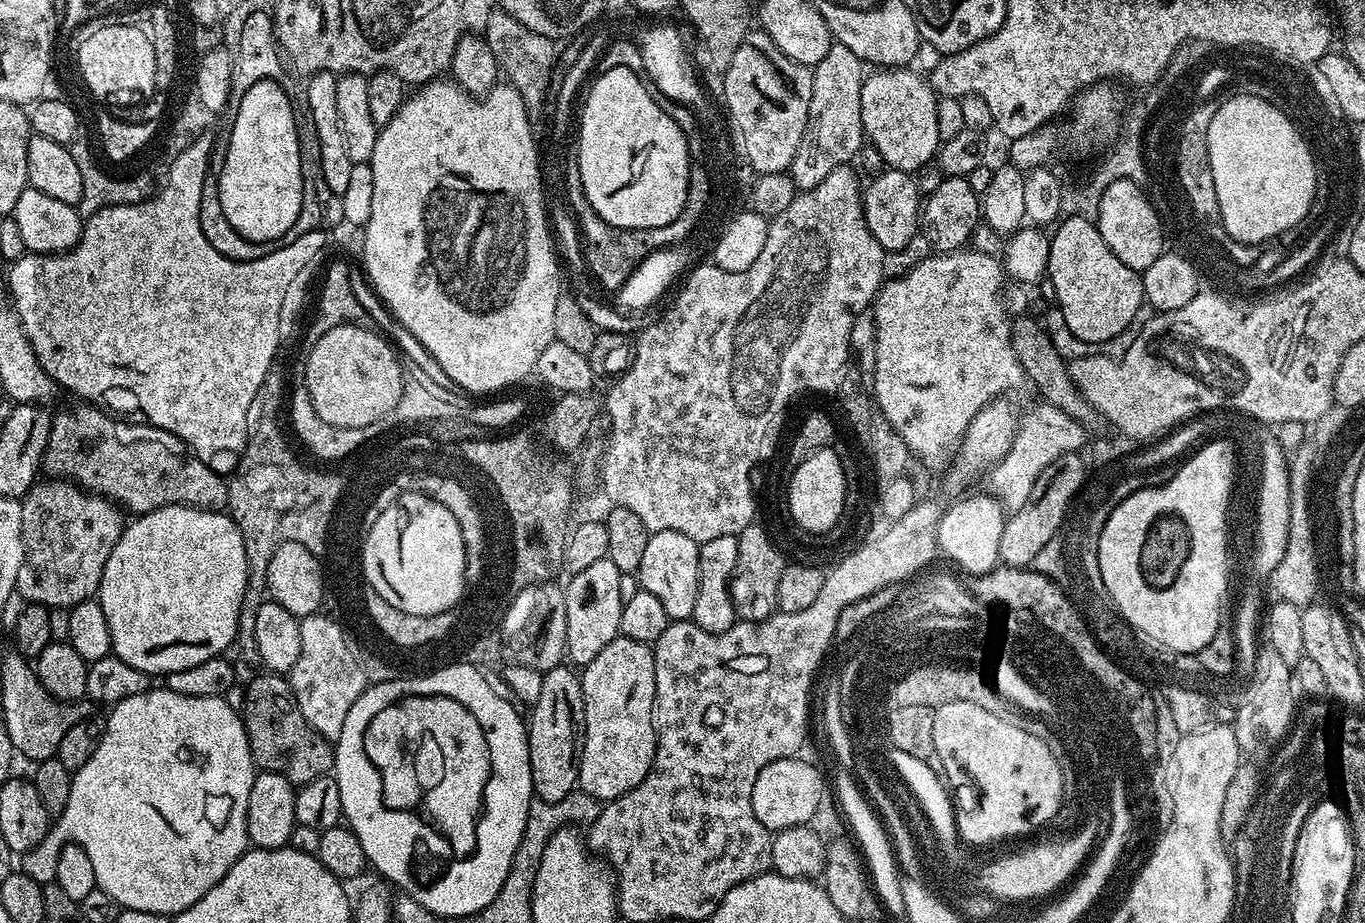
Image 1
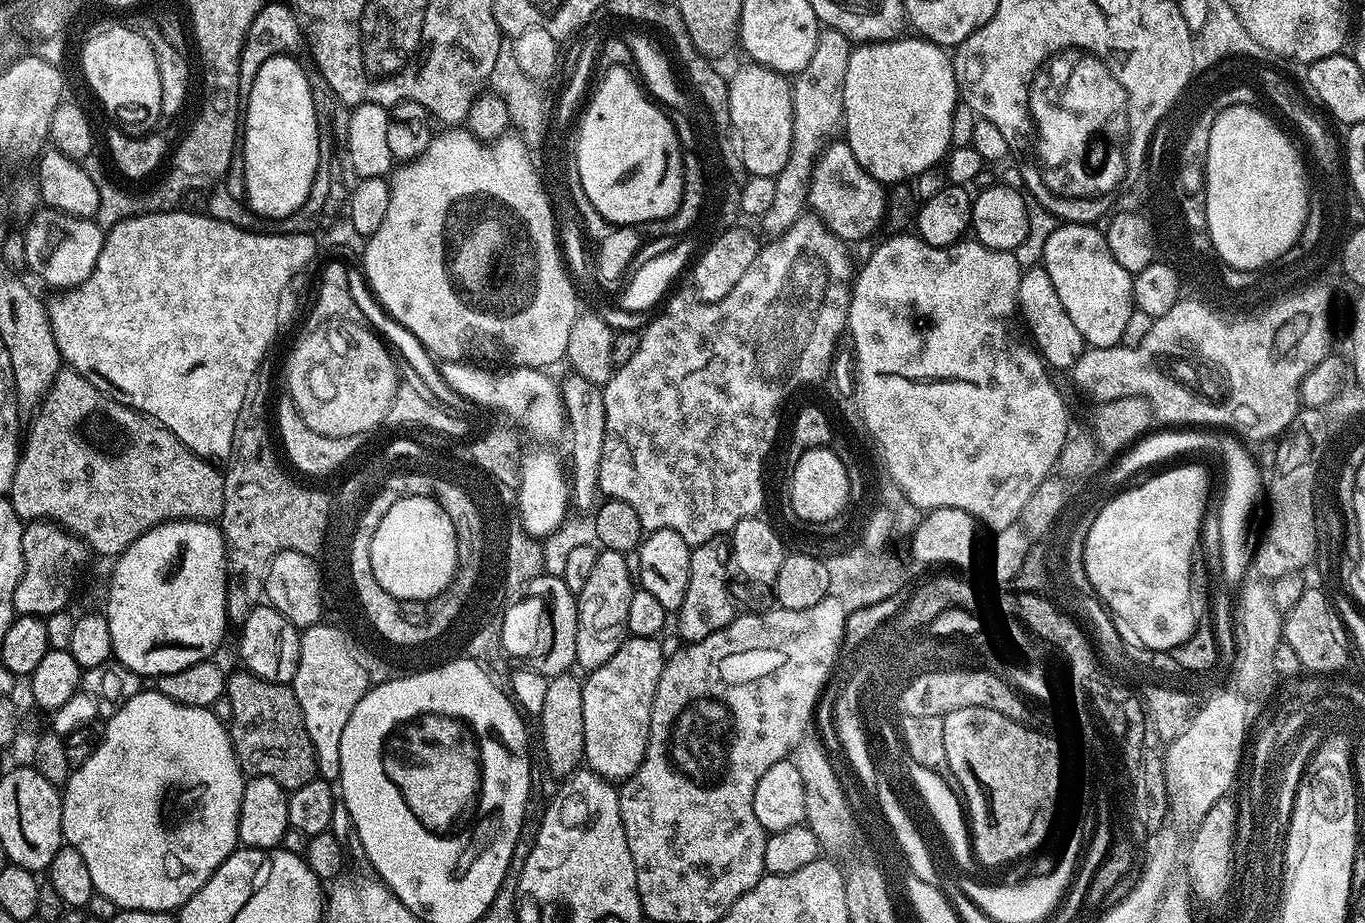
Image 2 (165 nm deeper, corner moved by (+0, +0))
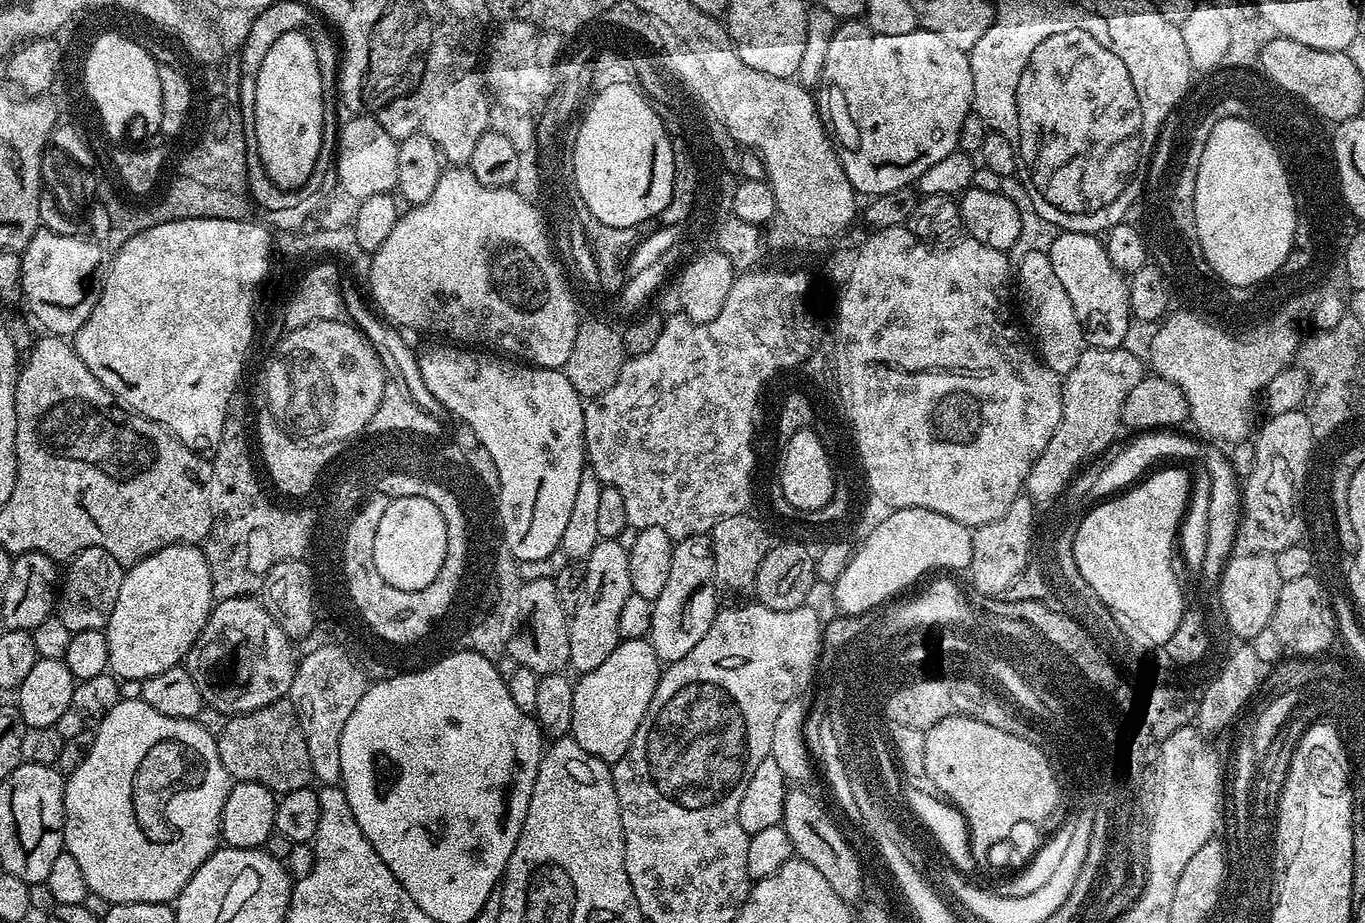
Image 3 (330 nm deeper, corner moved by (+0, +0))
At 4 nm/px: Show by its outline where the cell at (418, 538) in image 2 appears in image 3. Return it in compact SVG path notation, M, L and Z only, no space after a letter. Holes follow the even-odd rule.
M398 497L389 499L384 505L382 520L374 534L374 566L390 586L398 586L402 590L414 590L430 586L434 578L438 578L440 569L439 555L443 553L444 528L436 513L438 506L422 497Z

